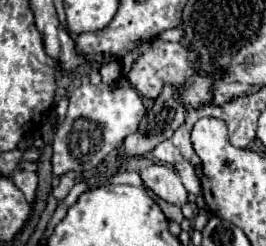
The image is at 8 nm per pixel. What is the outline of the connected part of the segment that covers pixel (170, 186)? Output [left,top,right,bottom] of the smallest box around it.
[140,164,188,206]

